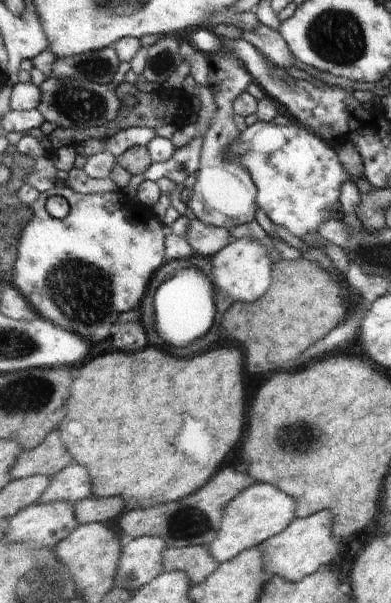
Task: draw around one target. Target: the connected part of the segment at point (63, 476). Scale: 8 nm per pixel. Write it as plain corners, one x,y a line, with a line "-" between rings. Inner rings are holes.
73,461
50,477
47,491
40,497
41,503
64,501
77,503
93,495
93,482
90,471
83,464

